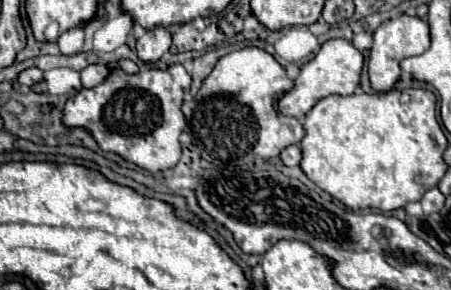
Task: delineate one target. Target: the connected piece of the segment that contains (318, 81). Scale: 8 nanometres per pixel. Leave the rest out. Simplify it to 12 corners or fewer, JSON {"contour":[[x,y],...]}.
{"contour":[[325,41],[301,67],[279,113],[303,119],[323,97],[353,95],[363,55]]}

